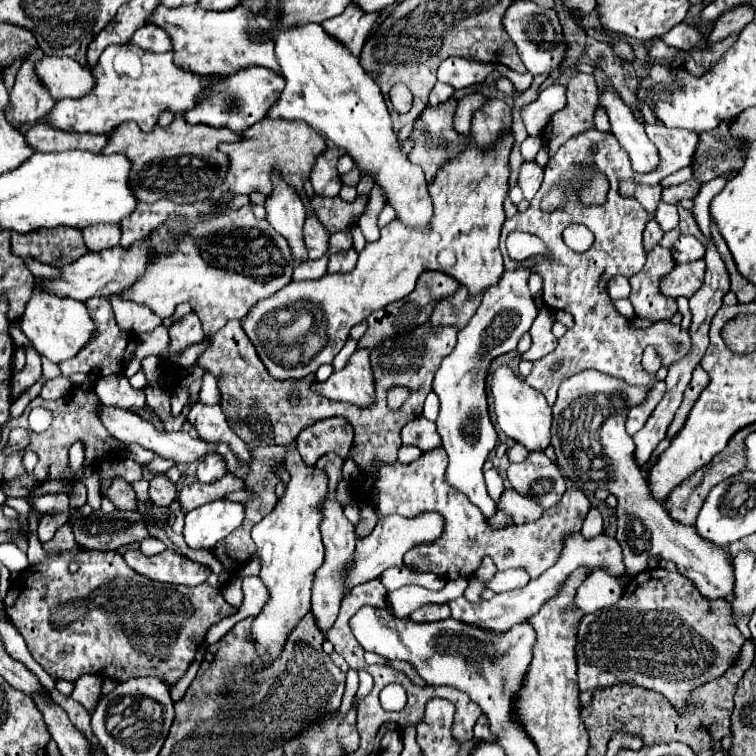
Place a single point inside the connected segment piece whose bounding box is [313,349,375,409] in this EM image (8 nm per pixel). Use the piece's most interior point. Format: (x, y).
(354, 383)

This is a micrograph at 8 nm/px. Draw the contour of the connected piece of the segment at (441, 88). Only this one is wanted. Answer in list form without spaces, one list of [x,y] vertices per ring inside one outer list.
[[[437,81],[429,95],[429,105],[439,105],[439,103],[447,101],[453,93],[455,93],[455,89],[451,89],[451,85],[443,85],[441,81]]]

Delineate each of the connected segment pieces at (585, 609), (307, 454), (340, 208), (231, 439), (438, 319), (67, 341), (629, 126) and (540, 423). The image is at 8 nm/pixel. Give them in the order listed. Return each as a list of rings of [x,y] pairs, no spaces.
[[[593,571],[577,589],[575,607],[581,613],[593,613],[597,609],[615,605],[623,595],[623,583],[619,577],[611,577],[605,571]]]
[[[337,417],[317,421],[297,437],[297,449],[307,465],[315,465],[317,459],[329,451],[345,457],[345,447],[349,447],[349,441],[343,437],[343,427],[337,425]]]
[[[319,197],[311,199],[313,209],[317,211],[317,219],[329,233],[337,233],[345,229],[349,223],[355,223],[363,213],[367,197],[357,197],[353,203],[343,201],[341,197]]]
[[[195,403],[193,409],[189,411],[189,421],[197,427],[199,435],[207,441],[225,441],[231,445],[233,453],[241,459],[241,461],[247,461],[249,457],[249,449],[243,441],[239,441],[239,437],[229,429],[227,425],[227,419],[221,411],[219,405],[201,405],[201,403]]]
[[[461,285],[455,295],[439,301],[433,309],[431,315],[431,325],[433,327],[457,327],[459,331],[467,325],[467,321],[475,315],[475,309],[481,305],[481,295],[469,295],[467,289]]]
[[[35,281],[35,289],[25,305],[25,313],[21,317],[21,331],[27,335],[27,339],[31,341],[31,345],[35,347],[35,351],[43,357],[47,357],[53,363],[65,361],[69,357],[73,357],[87,341],[89,335],[93,333],[93,321],[87,313],[85,303],[79,303],[75,299],[69,297],[55,297],[53,293],[47,293],[47,289],[43,289],[41,281]]]
[[[603,91],[599,101],[609,115],[611,131],[631,157],[631,167],[635,173],[649,173],[651,169],[657,169],[659,153],[649,141],[645,127],[633,117],[631,109],[611,91]]]
[[[503,363],[503,367],[497,367],[491,375],[491,395],[493,395],[497,425],[507,437],[515,439],[517,443],[523,443],[529,451],[543,451],[549,445],[551,407],[547,405],[543,393],[525,385],[523,377],[519,377],[519,373],[515,373],[509,365]]]

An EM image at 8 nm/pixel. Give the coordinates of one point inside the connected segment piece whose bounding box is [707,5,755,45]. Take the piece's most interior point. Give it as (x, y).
(733, 21)

